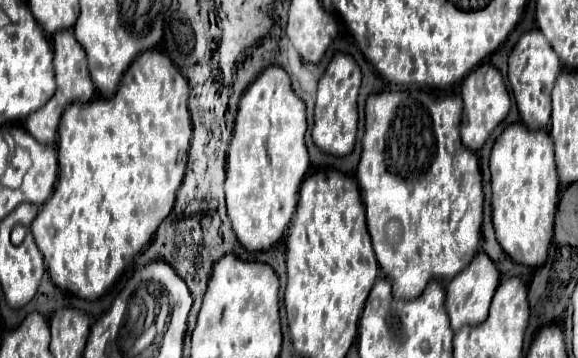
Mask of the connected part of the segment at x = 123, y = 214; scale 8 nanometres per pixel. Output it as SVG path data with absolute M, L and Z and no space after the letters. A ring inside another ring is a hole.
M159 51L141 55L125 73L113 99L95 99L85 105L69 105L59 121L59 179L49 201L33 221L31 233L43 253L51 281L77 297L99 299L153 239L161 221L173 211L177 189L187 167L191 139L191 115L187 109L189 83Z

